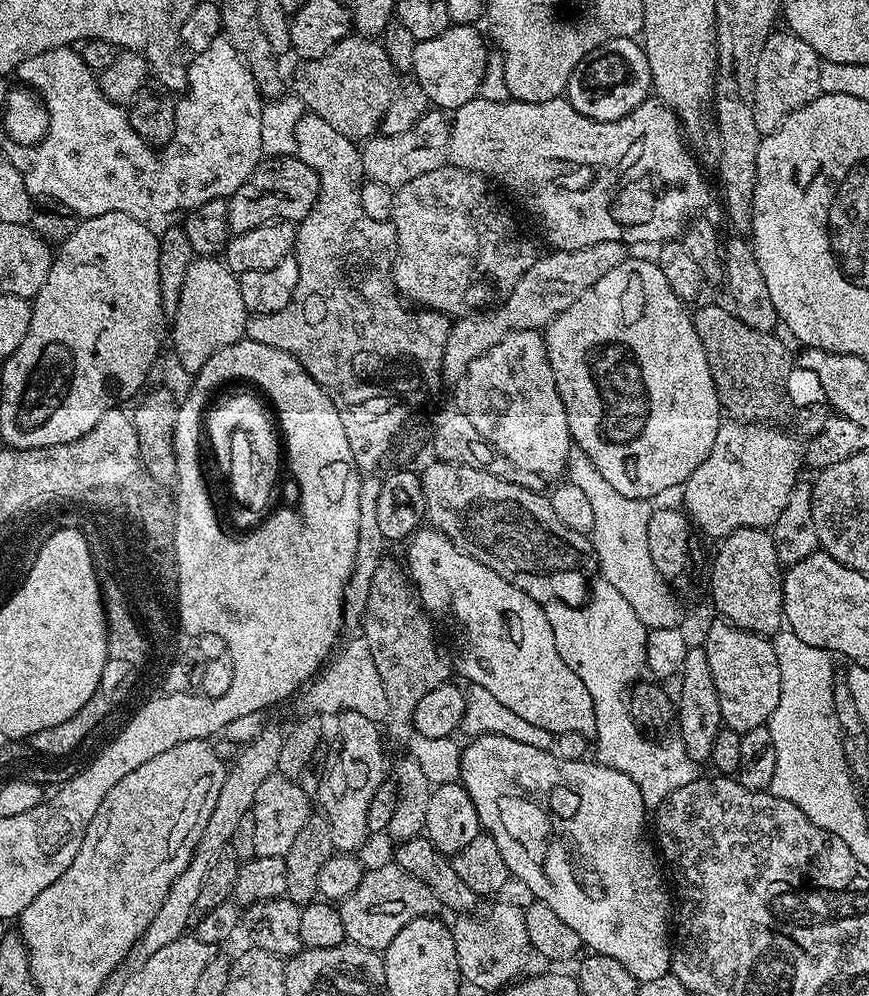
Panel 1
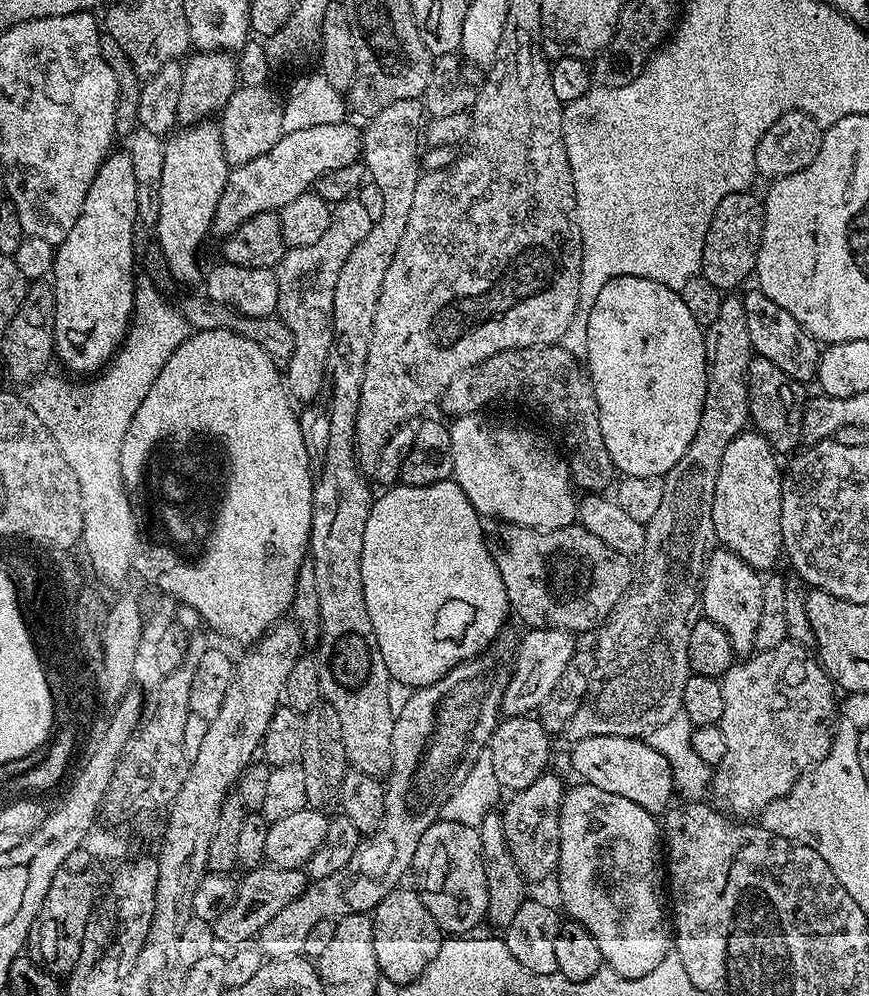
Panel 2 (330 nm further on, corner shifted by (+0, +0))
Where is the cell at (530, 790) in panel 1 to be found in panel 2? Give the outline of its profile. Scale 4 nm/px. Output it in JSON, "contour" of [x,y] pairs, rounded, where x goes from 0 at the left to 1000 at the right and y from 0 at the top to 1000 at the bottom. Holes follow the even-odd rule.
{"contour":[[[664,786],[664,791],[655,790],[649,797],[649,804],[644,810],[644,864],[639,873],[639,879],[644,880],[644,904],[649,907],[648,915],[652,923],[663,924],[679,938],[684,938],[684,946],[688,946],[688,954],[693,954],[693,962],[696,969],[705,972],[711,979],[722,984],[739,982],[748,978],[774,955],[776,937],[771,927],[771,916],[766,911],[766,871],[762,866],[762,831],[757,826],[756,820],[749,815],[739,813],[734,805],[725,805],[725,801],[715,801],[712,797],[702,797],[697,793],[688,793],[688,789]]]}

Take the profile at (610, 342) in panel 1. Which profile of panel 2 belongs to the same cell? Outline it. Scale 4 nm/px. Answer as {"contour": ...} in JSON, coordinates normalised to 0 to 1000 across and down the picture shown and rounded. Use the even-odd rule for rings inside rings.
{"contour":[[[709,277],[697,287],[693,287],[684,307],[674,315],[674,339],[677,355],[674,372],[681,379],[681,391],[688,404],[688,416],[693,428],[693,440],[697,440],[697,452],[702,452],[702,460],[718,478],[757,478],[763,480],[794,452],[794,444],[799,444],[799,436],[803,436],[803,424],[808,420],[808,408],[812,404],[812,347],[810,346],[810,329],[794,315],[789,303],[785,303],[781,292],[762,287],[762,283],[753,283],[748,279],[733,277]]]}

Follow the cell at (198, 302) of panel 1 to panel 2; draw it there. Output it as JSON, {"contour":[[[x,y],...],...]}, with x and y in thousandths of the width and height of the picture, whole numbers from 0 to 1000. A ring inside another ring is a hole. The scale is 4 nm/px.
{"contour":[[[244,122],[208,128],[190,144],[189,154],[191,163],[186,163],[184,206],[177,232],[184,240],[182,248],[199,282],[204,286],[221,285],[232,277],[230,248],[244,233],[244,220],[251,211],[251,199],[255,199],[255,191],[262,182],[265,166],[257,155],[253,130]]]}

